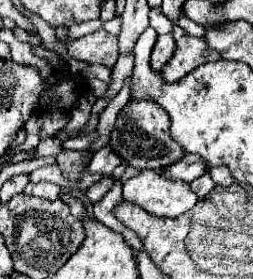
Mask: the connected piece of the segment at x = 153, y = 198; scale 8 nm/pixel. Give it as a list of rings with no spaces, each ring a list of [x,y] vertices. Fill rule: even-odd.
[[[142,171],[124,183],[124,201],[142,207],[150,215],[180,217],[196,205],[198,197],[182,181],[170,181],[160,171]]]

